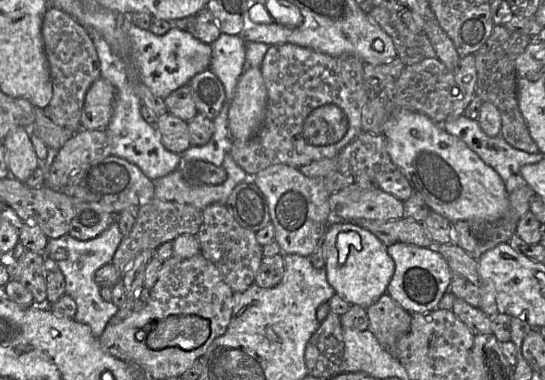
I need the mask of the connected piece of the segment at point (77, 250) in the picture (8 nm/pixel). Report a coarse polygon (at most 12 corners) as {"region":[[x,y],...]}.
{"region":[[115,220],[91,240],[49,239],[44,255],[57,264],[74,319],[99,338],[119,308],[100,295],[95,273],[123,239]]}

